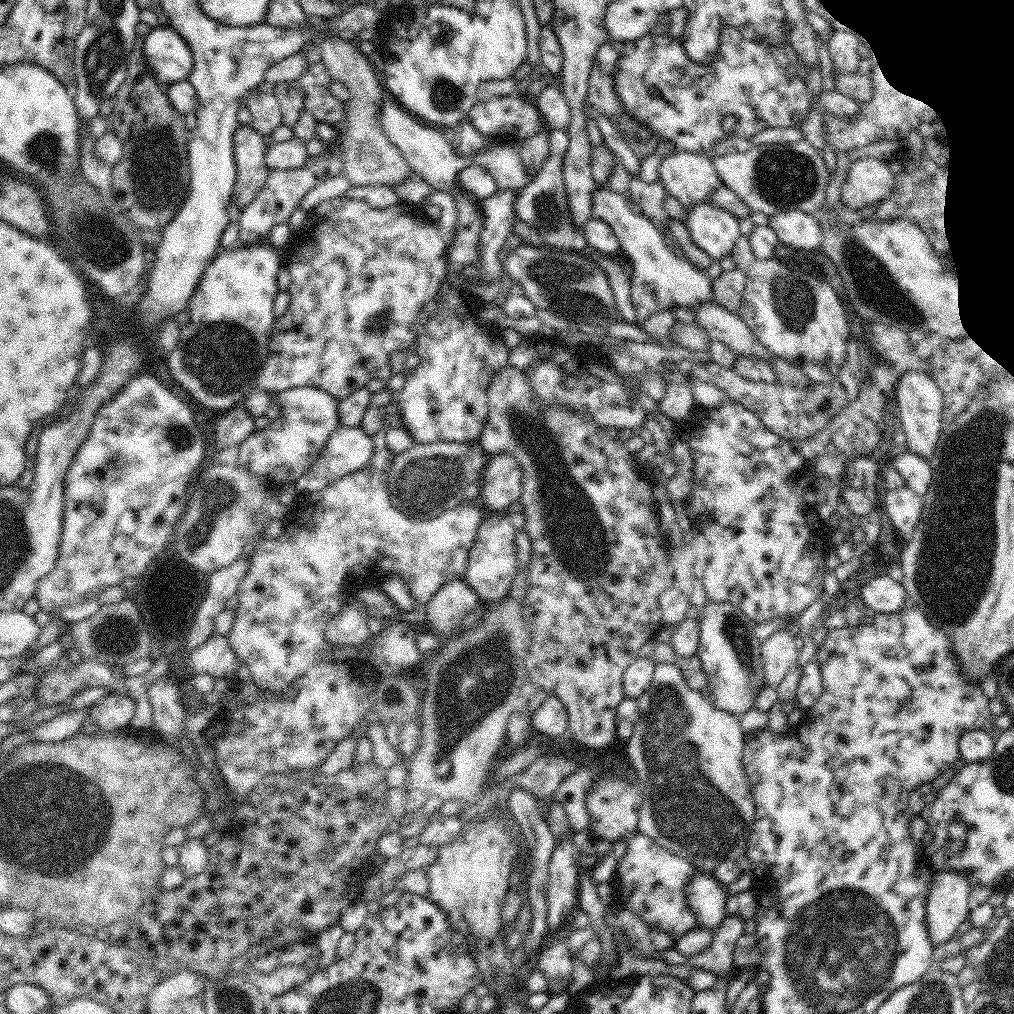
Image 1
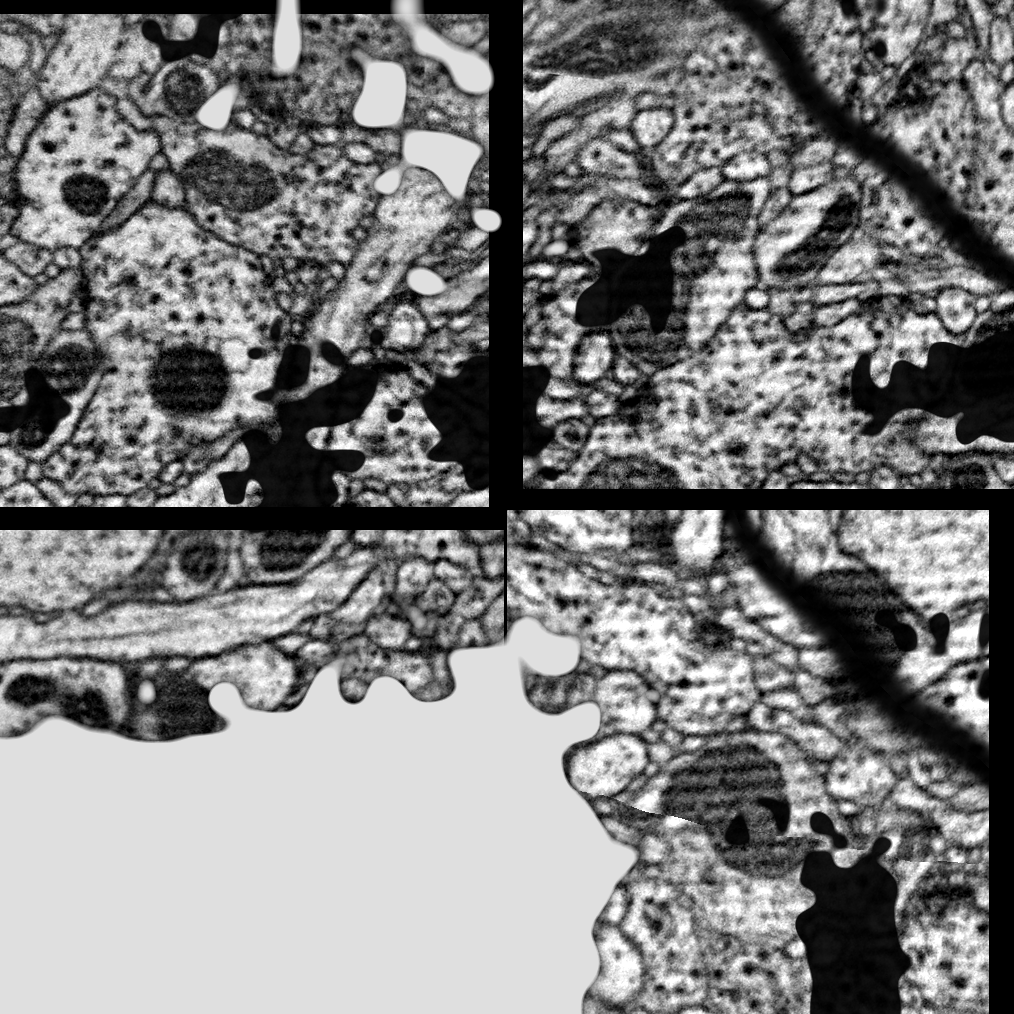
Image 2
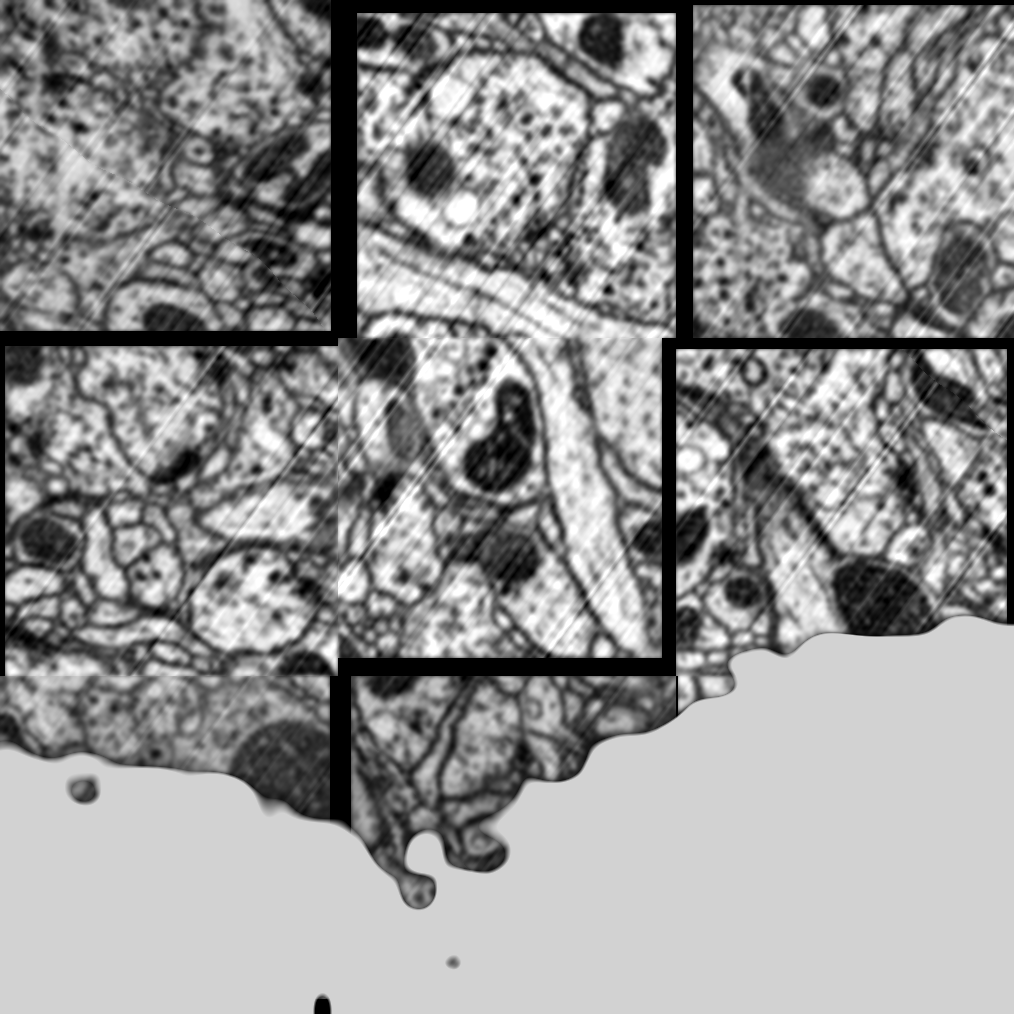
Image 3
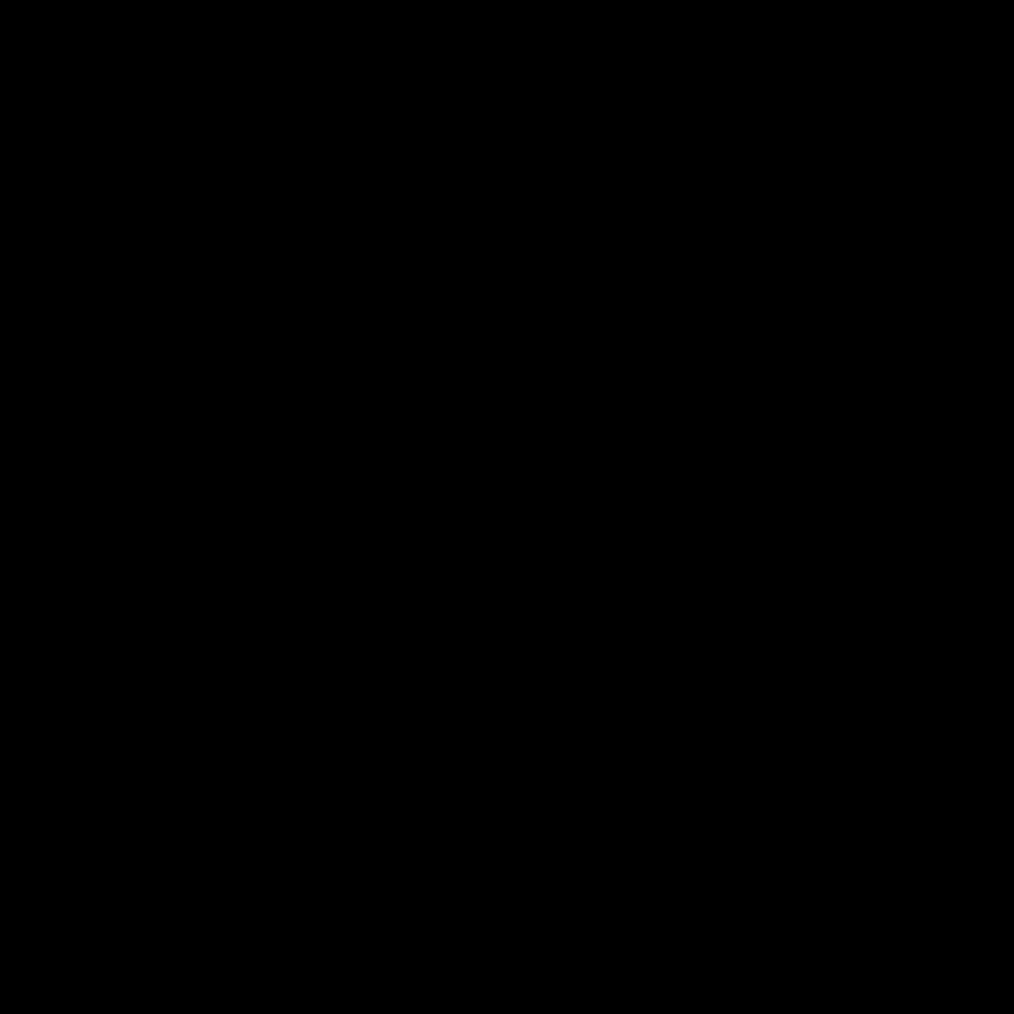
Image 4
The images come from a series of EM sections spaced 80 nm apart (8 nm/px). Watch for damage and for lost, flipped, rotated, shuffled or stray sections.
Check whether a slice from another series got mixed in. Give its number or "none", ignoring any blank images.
none

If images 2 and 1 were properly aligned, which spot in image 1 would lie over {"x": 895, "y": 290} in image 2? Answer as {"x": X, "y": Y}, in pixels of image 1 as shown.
{"x": 831, "y": 632}

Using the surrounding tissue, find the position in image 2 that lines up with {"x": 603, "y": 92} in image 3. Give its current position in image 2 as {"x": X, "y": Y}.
{"x": 141, "y": 197}

